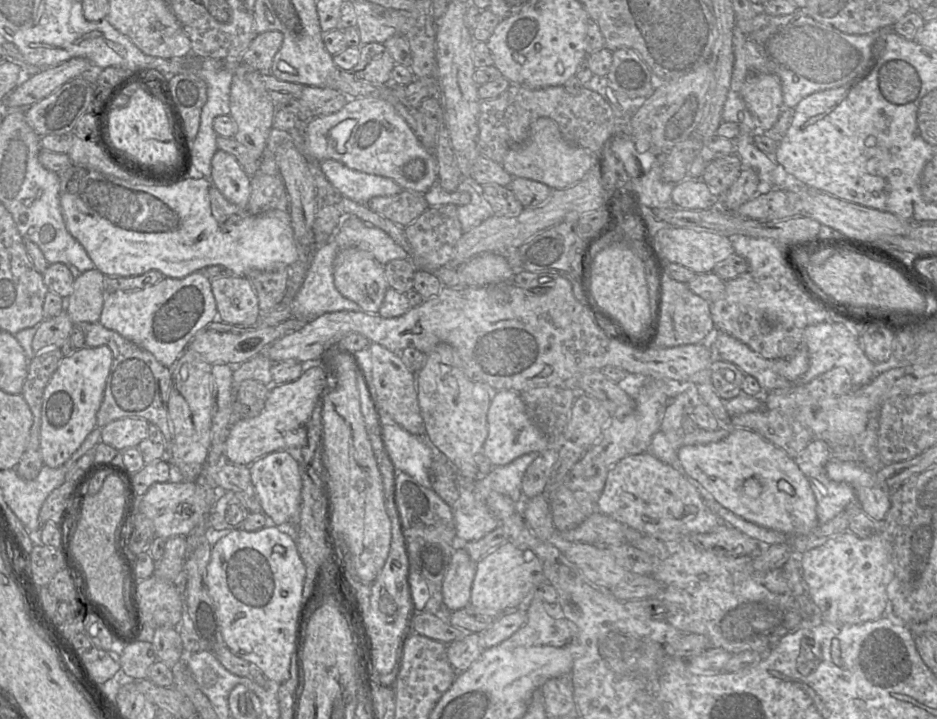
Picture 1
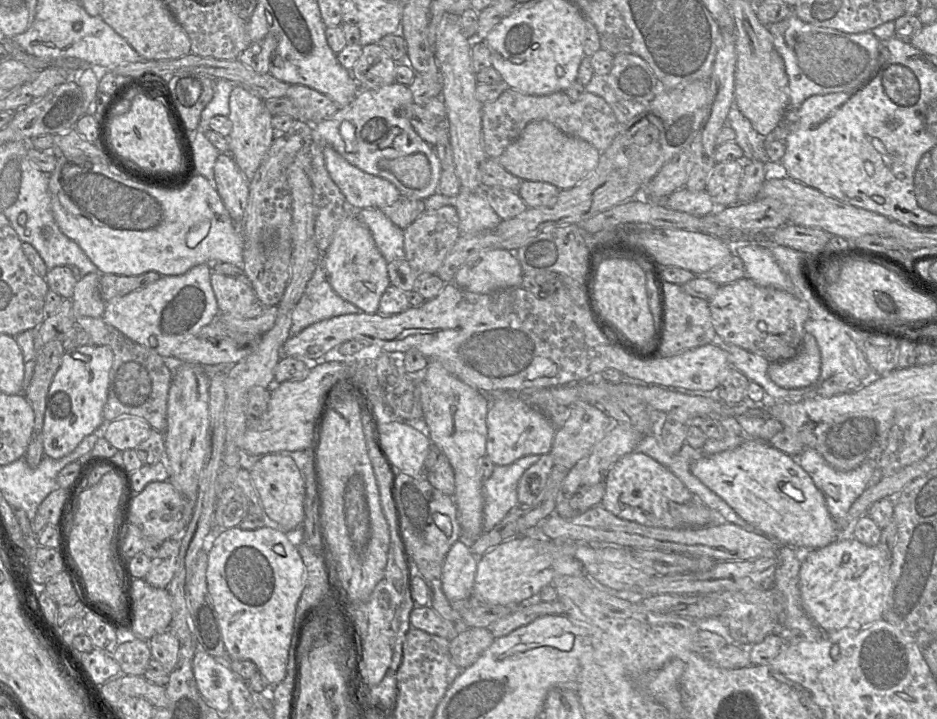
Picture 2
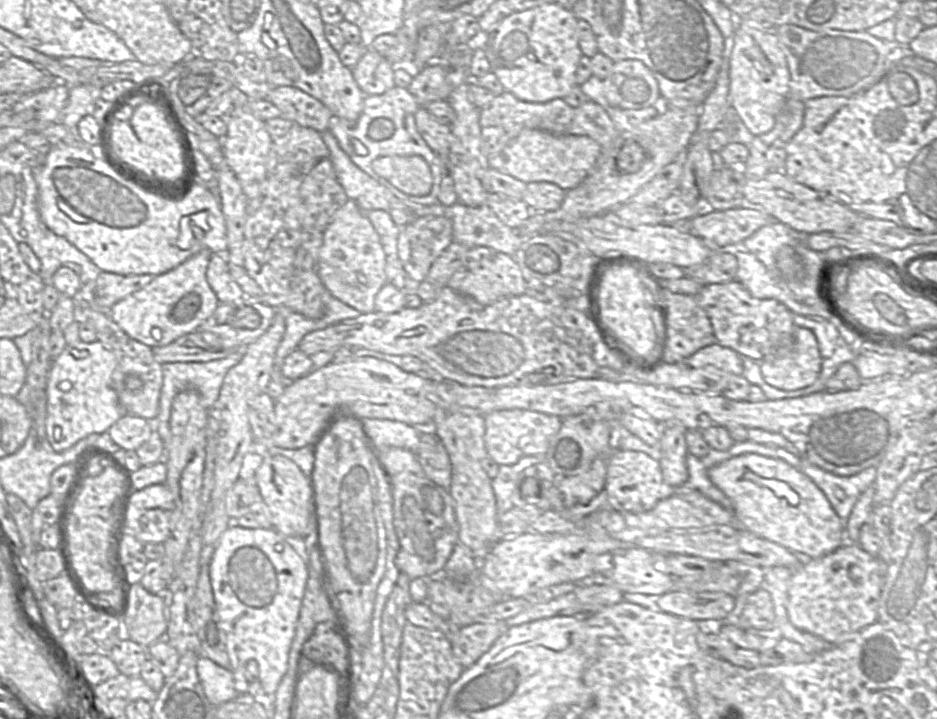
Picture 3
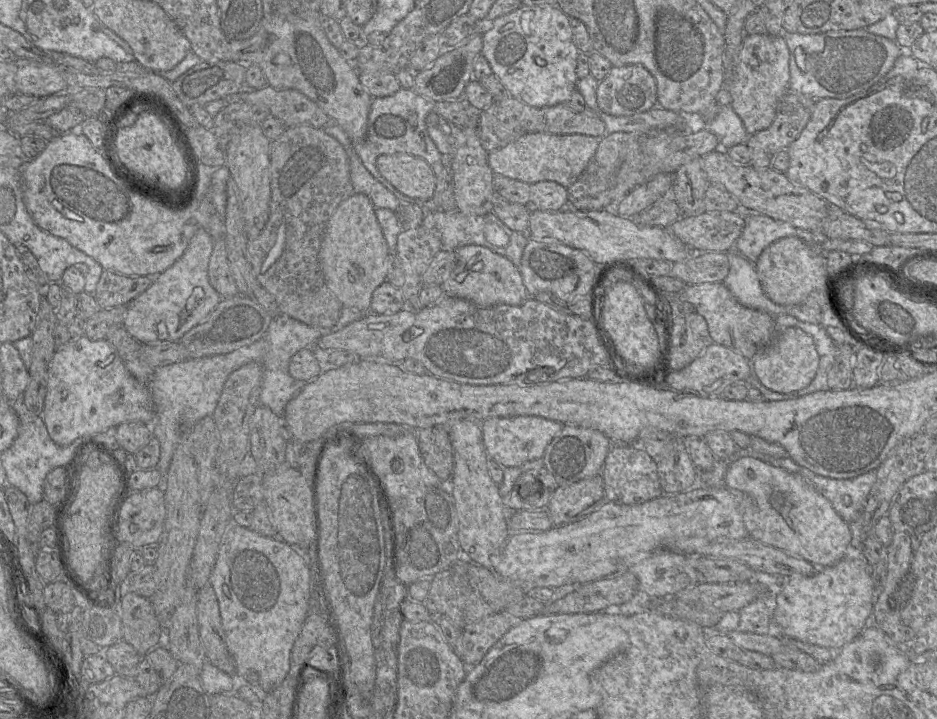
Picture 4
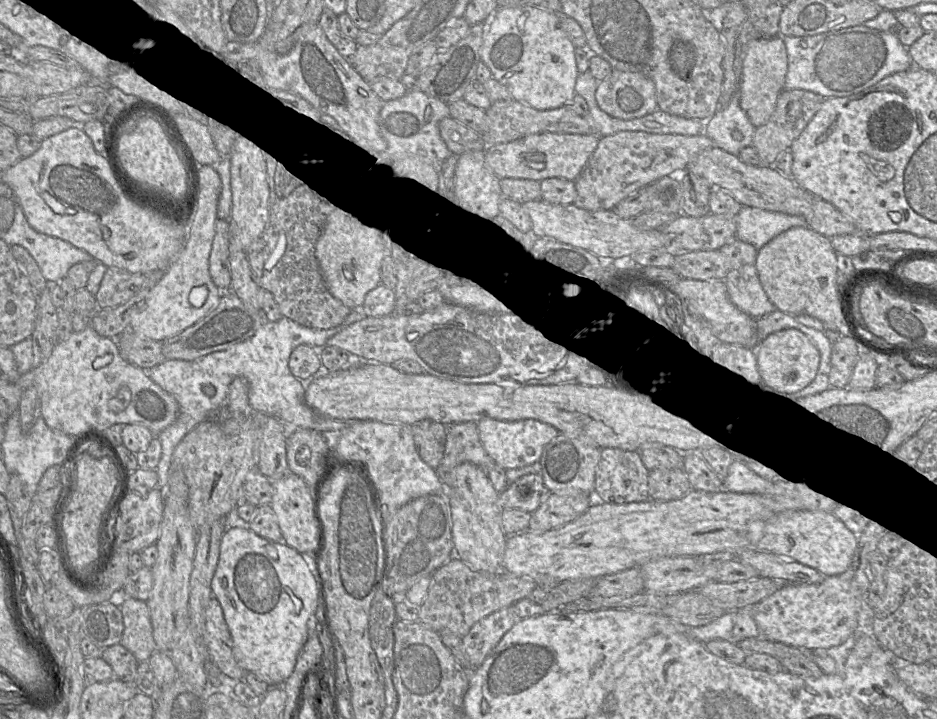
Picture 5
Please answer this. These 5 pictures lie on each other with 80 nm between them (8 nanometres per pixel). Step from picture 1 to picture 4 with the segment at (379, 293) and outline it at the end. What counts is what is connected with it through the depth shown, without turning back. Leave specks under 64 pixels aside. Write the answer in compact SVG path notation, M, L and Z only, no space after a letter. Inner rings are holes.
M353 193L349 198L345 201L341 202L340 205L337 207L333 215L328 221L328 224L325 229L324 237L321 243L320 252L319 252L319 259L321 268L323 271L324 279L326 282L327 287L333 293L333 295L341 302L343 306L349 308L357 308L363 313L367 313L370 310L370 304L373 292L386 281L386 274L387 274L387 257L388 257L388 245L383 235L381 226L376 218L375 215L375 207L372 201L364 194L361 193Z

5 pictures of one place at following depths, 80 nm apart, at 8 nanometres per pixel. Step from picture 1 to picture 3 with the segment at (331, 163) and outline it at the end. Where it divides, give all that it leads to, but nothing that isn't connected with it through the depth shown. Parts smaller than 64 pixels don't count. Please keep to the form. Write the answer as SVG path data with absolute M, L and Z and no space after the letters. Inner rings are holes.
M327 129L321 137L330 152L330 159L338 182L343 187L348 199L354 200L364 212L406 208L388 188L370 177L340 148L338 141Z

